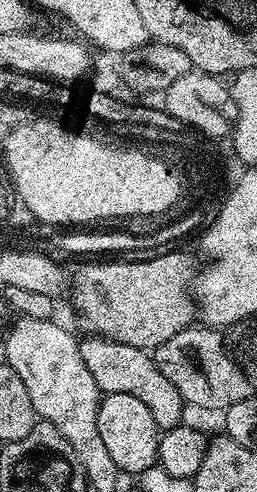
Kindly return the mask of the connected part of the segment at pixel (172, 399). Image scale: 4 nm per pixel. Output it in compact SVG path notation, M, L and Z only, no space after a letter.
M95 335L87 336L80 341L82 361L90 370L90 375L98 384L100 391L105 393L120 393L134 395L145 403L158 423L161 431L173 429L183 420L182 409L186 407L183 397L178 394L174 383L163 375L155 363L155 358L143 349L128 347L116 341L106 340Z

